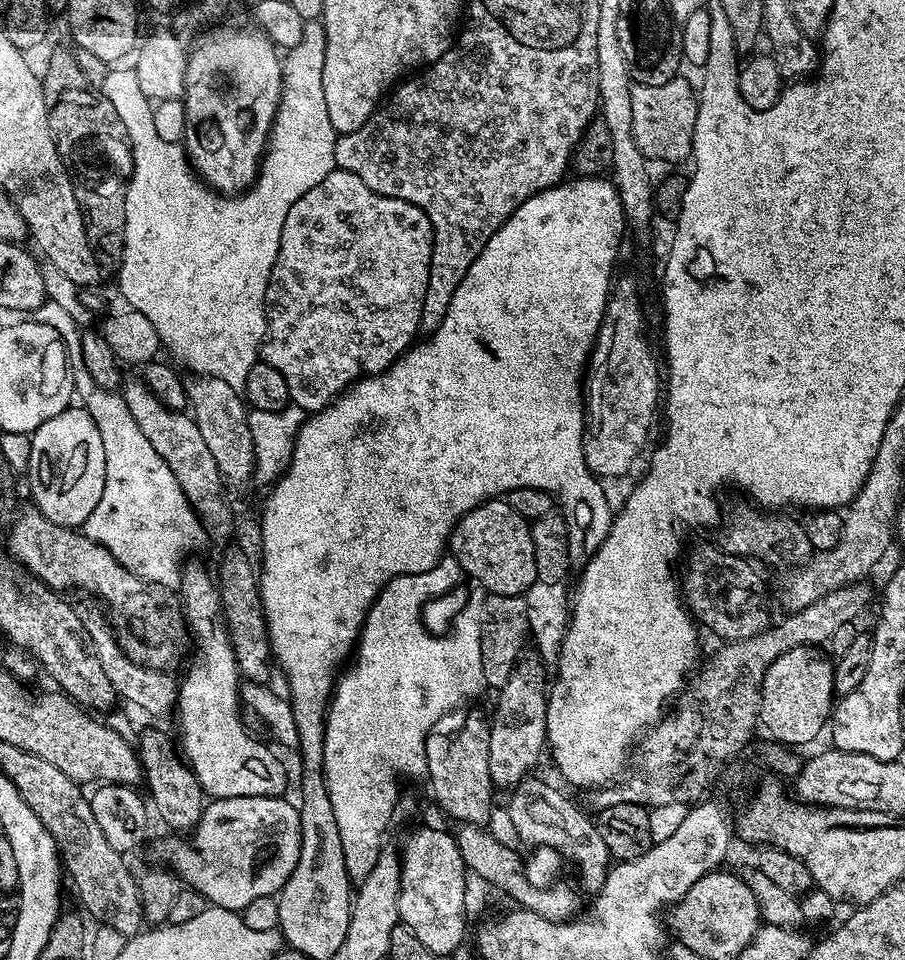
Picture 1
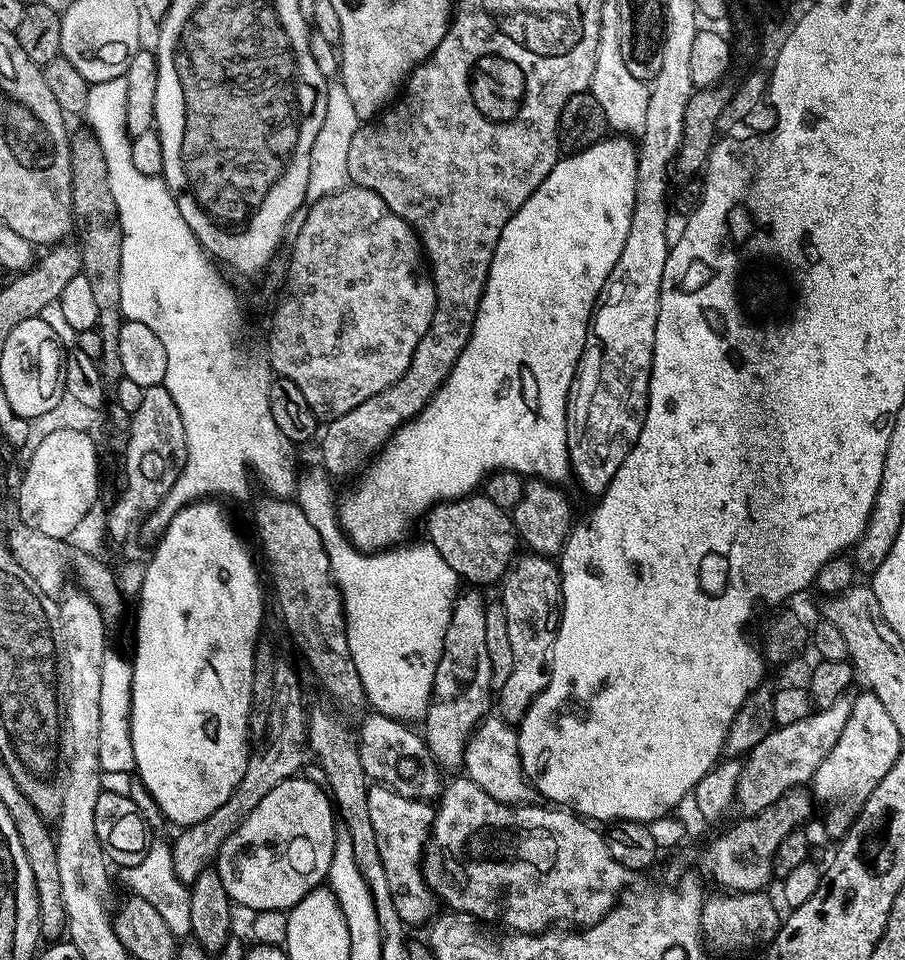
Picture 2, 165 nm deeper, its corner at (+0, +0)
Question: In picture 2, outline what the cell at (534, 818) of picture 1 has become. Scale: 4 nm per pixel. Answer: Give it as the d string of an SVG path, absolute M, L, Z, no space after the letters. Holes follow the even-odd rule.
M489 714L477 724L464 747L463 775L503 804L526 804L534 796L531 779L525 776L520 761L516 734L517 729L509 721L498 714Z

